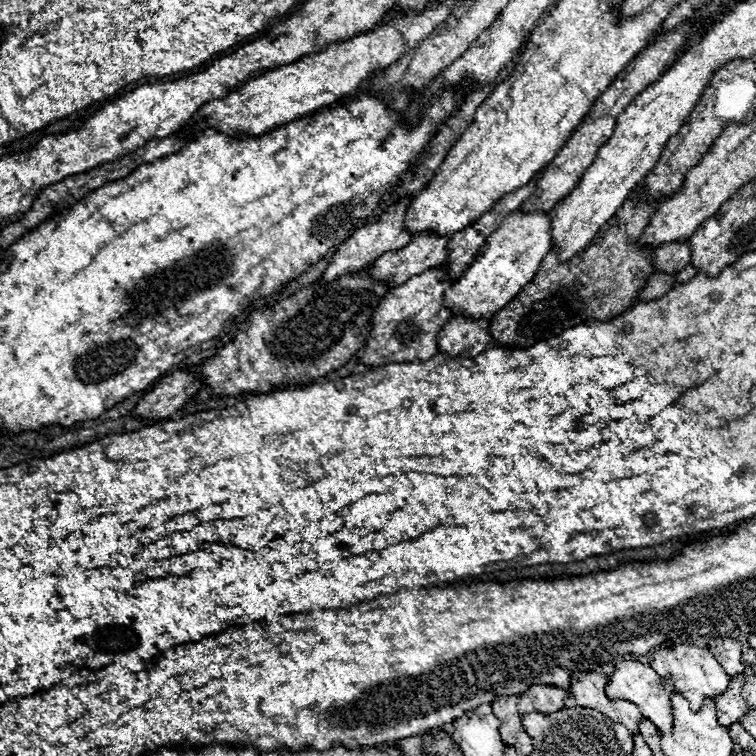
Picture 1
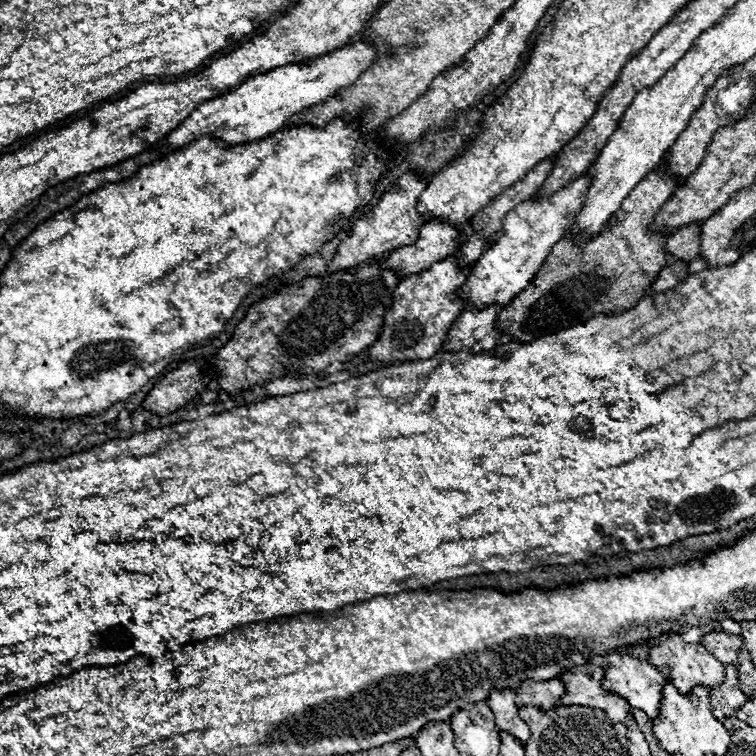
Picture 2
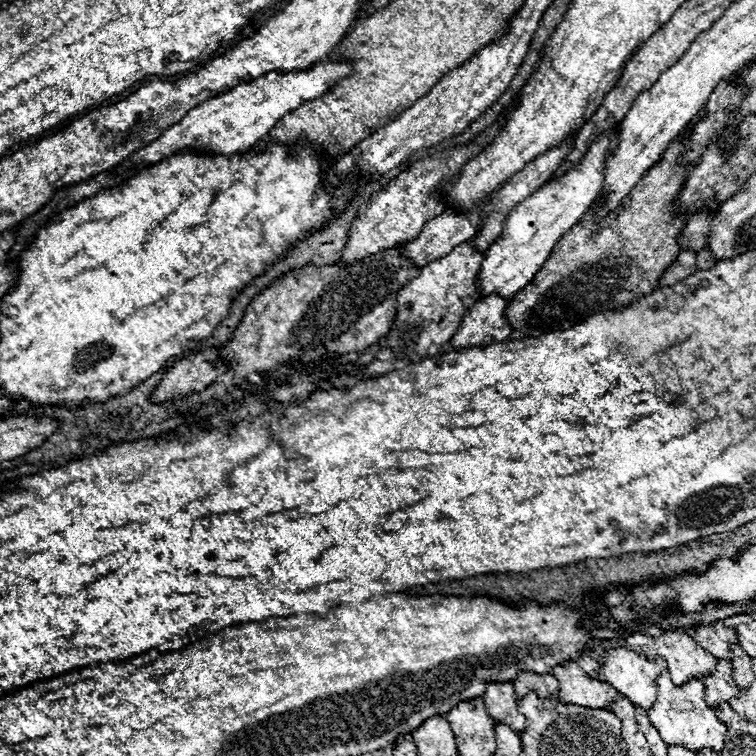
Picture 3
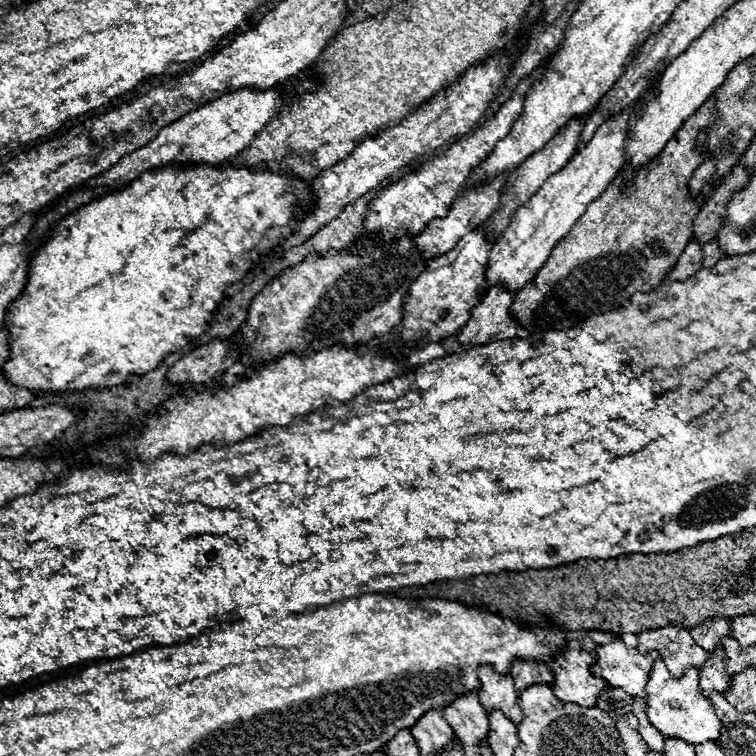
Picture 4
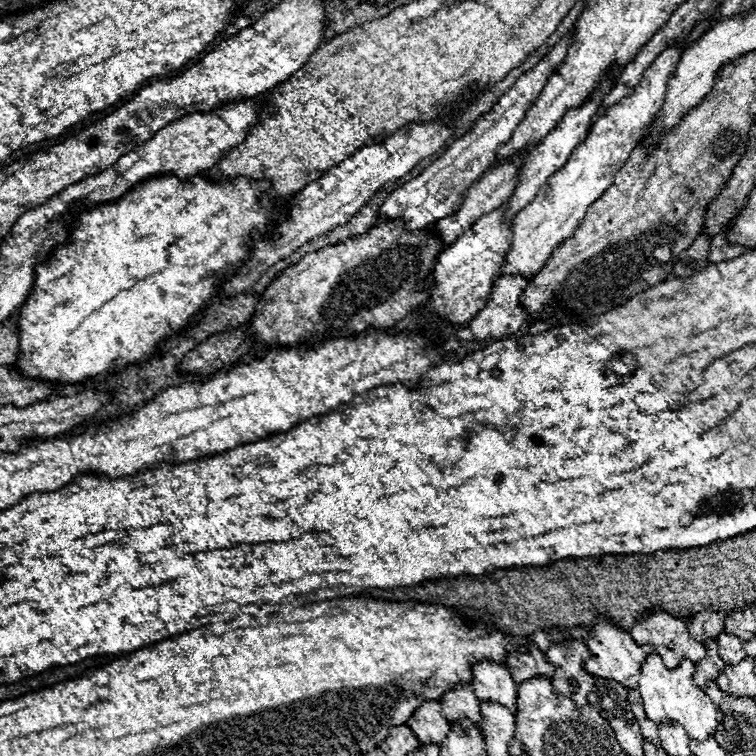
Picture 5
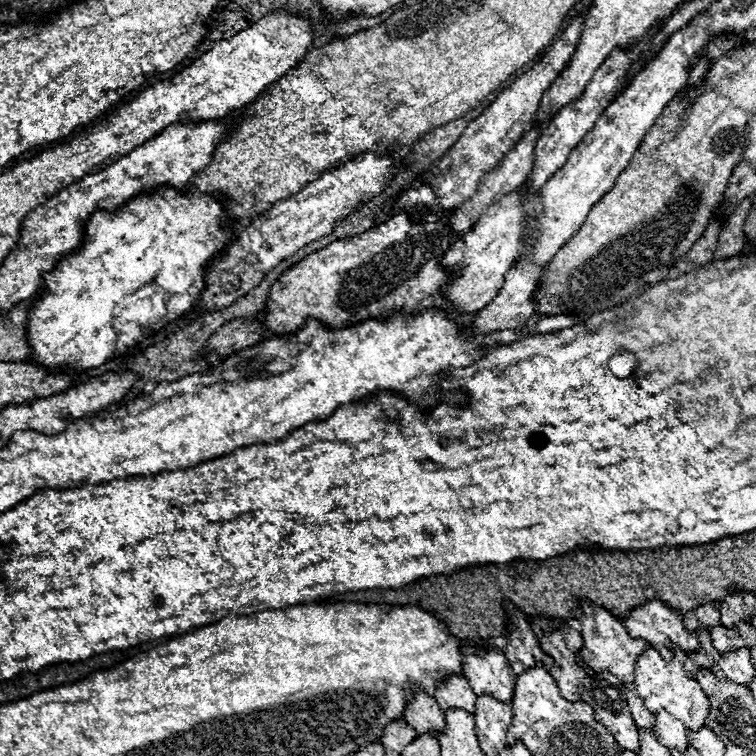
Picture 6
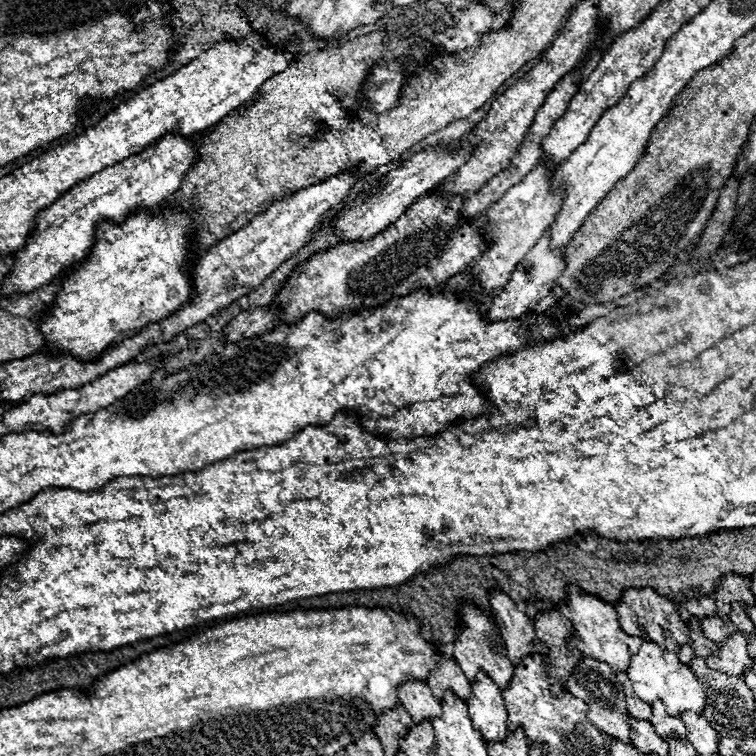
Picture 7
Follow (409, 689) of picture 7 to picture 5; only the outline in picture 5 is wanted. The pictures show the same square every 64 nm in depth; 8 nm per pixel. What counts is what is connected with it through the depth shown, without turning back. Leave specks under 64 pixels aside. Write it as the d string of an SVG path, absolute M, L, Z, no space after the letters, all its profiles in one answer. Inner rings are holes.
M430 702L410 718L410 730L424 744L442 744L450 732L450 722L440 714L440 704Z

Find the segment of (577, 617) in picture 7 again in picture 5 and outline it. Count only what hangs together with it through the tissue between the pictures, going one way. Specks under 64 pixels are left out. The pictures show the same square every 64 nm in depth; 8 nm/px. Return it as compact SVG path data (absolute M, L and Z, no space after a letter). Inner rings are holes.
M604 616L598 618L598 622L594 624L594 634L596 638L588 638L588 650L592 652L592 658L586 660L584 668L594 674L594 676L600 676L600 678L606 678L606 680L614 680L618 684L622 684L624 688L628 690L638 690L638 680L640 680L640 670L642 670L642 664L646 662L646 658L650 654L654 654L654 646L638 646L628 632L622 632L618 630L610 620L606 620Z

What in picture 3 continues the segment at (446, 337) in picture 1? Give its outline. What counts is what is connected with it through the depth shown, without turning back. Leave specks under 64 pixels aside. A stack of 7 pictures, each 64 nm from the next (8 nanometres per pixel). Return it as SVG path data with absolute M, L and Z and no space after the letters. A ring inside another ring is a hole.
M496 294L488 296L486 300L478 300L462 316L462 322L450 338L450 344L454 348L482 348L494 342L504 342L512 332L502 316L504 306L506 300L496 298Z

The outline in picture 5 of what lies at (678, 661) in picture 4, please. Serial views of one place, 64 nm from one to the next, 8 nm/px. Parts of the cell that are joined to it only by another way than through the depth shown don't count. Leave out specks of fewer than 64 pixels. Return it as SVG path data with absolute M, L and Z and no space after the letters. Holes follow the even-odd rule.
M664 612L642 616L642 620L630 630L630 636L640 646L654 644L656 652L662 656L662 662L670 670L674 670L682 660L700 662L706 658L706 648L688 634L686 624L666 616Z

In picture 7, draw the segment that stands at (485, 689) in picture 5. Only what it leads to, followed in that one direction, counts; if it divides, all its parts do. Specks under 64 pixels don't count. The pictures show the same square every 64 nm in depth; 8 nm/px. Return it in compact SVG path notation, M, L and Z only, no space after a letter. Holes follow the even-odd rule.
M464 606L462 608L462 614L464 614L464 622L466 622L466 628L460 632L458 640L454 642L454 658L458 662L458 666L462 668L462 672L466 674L466 678L470 682L476 680L476 674L482 670L498 688L500 692L504 692L514 676L514 666L512 662L506 658L506 652L504 652L504 640L500 636L500 630L498 626L494 626L486 614L482 614L480 610L474 610L470 606Z

